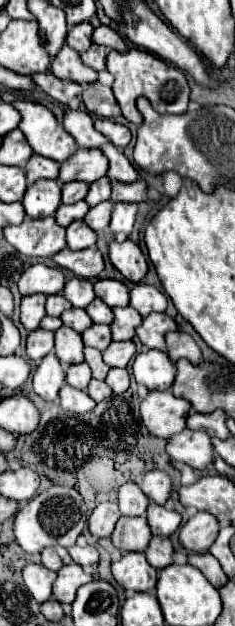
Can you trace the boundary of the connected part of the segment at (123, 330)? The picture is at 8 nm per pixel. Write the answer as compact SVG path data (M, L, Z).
M127 305L127 307L115 307L113 313L115 313L115 321L111 323L113 339L115 341L133 339L135 337L135 329L141 325L143 317L131 305Z

